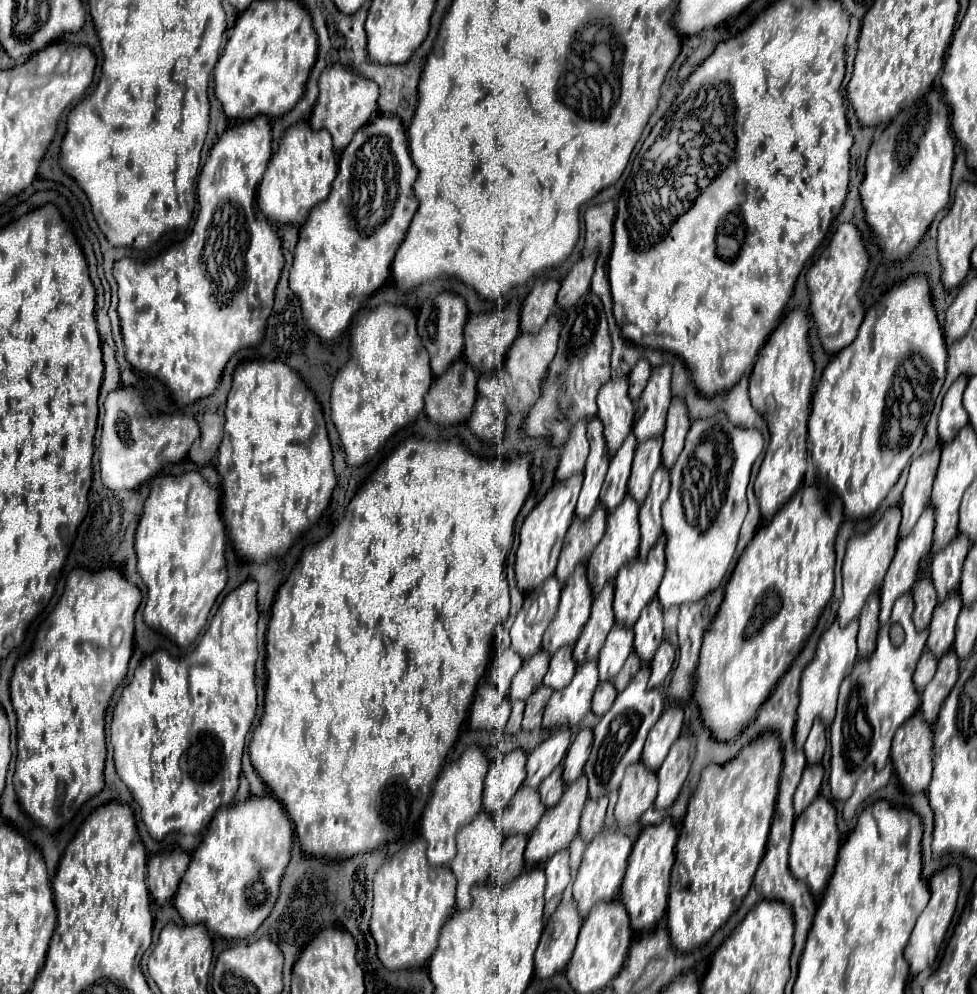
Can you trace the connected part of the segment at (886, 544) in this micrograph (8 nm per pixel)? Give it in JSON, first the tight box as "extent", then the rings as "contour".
{"extent":[838,506,900,626],"contour":[[[894,506],[890,510],[884,512],[882,520],[870,528],[866,534],[862,536],[854,536],[848,542],[846,548],[846,556],[844,556],[844,566],[842,566],[842,576],[844,576],[844,596],[840,602],[840,610],[838,610],[838,622],[840,626],[848,624],[852,618],[858,618],[862,606],[866,604],[866,598],[872,592],[878,592],[884,580],[884,574],[894,558],[894,550],[898,544],[898,526],[900,526],[900,508]]]}

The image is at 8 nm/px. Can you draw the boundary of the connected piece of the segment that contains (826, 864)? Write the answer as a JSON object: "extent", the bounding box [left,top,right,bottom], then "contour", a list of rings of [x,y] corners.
{"extent":[790,796,840,900],"contour":[[[818,796],[796,818],[794,836],[792,836],[792,844],[790,844],[790,872],[792,872],[792,876],[796,876],[796,880],[808,884],[808,888],[816,900],[820,900],[820,896],[824,894],[824,888],[828,886],[828,880],[836,866],[838,850],[840,850],[840,836],[838,836],[838,828],[836,828],[836,810],[824,796]]]}

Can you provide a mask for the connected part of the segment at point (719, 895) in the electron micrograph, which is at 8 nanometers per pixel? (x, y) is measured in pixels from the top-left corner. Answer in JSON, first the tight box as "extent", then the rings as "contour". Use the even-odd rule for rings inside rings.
{"extent":[667,734,780,954],"contour":[[[764,734],[722,768],[712,764],[702,772],[682,824],[672,867],[667,929],[672,948],[678,954],[708,944],[714,932],[726,924],[748,894],[764,856],[780,768],[780,740],[772,734]]]}

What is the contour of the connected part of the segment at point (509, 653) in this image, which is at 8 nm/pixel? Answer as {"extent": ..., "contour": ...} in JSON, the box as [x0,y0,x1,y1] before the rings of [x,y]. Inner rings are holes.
{"extent":[492,648,522,694],"contour":[[[506,648],[494,662],[492,662],[492,682],[496,684],[496,688],[500,688],[504,694],[510,692],[510,684],[514,674],[520,670],[522,666],[522,658],[518,652],[514,652],[512,648]]]}

